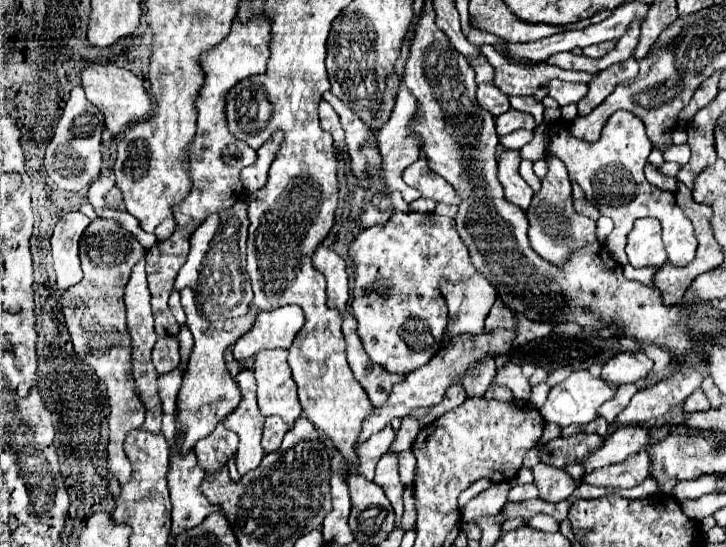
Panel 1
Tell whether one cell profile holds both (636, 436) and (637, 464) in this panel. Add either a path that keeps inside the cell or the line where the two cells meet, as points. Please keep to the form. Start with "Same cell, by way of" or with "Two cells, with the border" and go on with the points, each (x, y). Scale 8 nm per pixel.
Two cells, with the border (585, 473), (591, 473), (605, 466), (623, 463), (628, 457), (647, 450)

